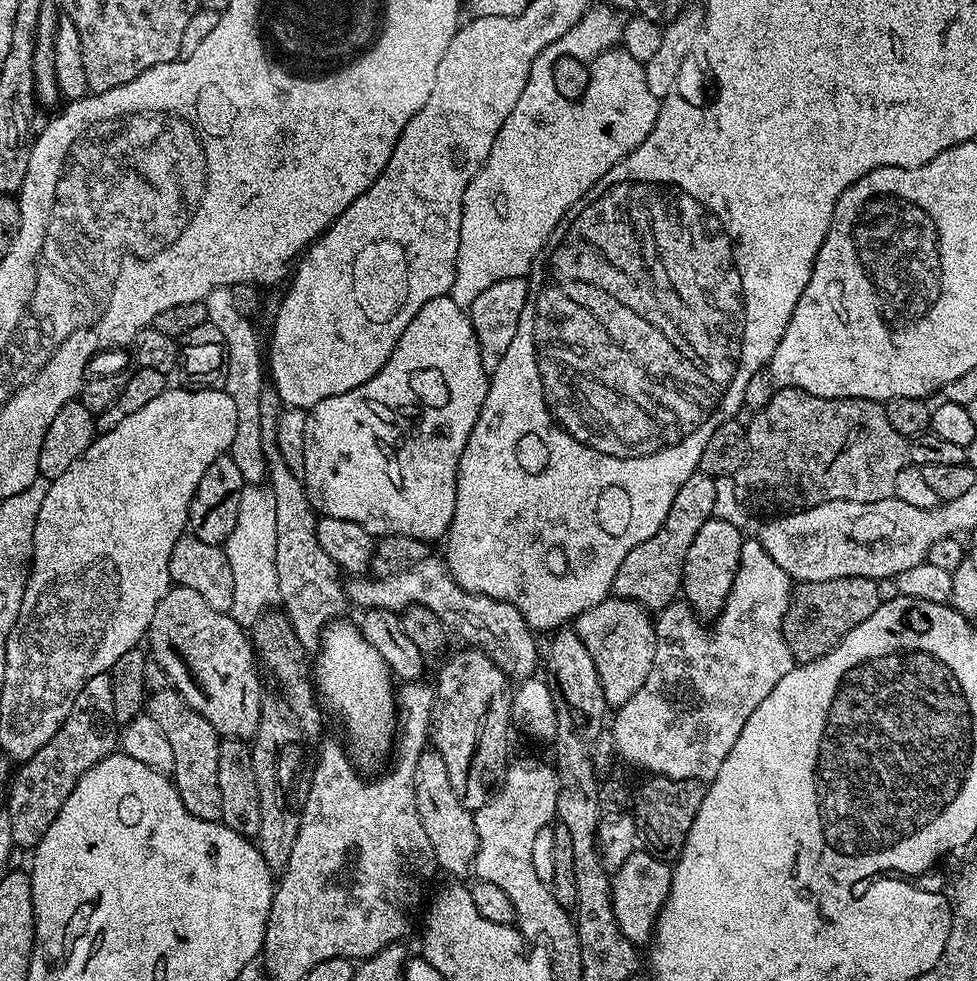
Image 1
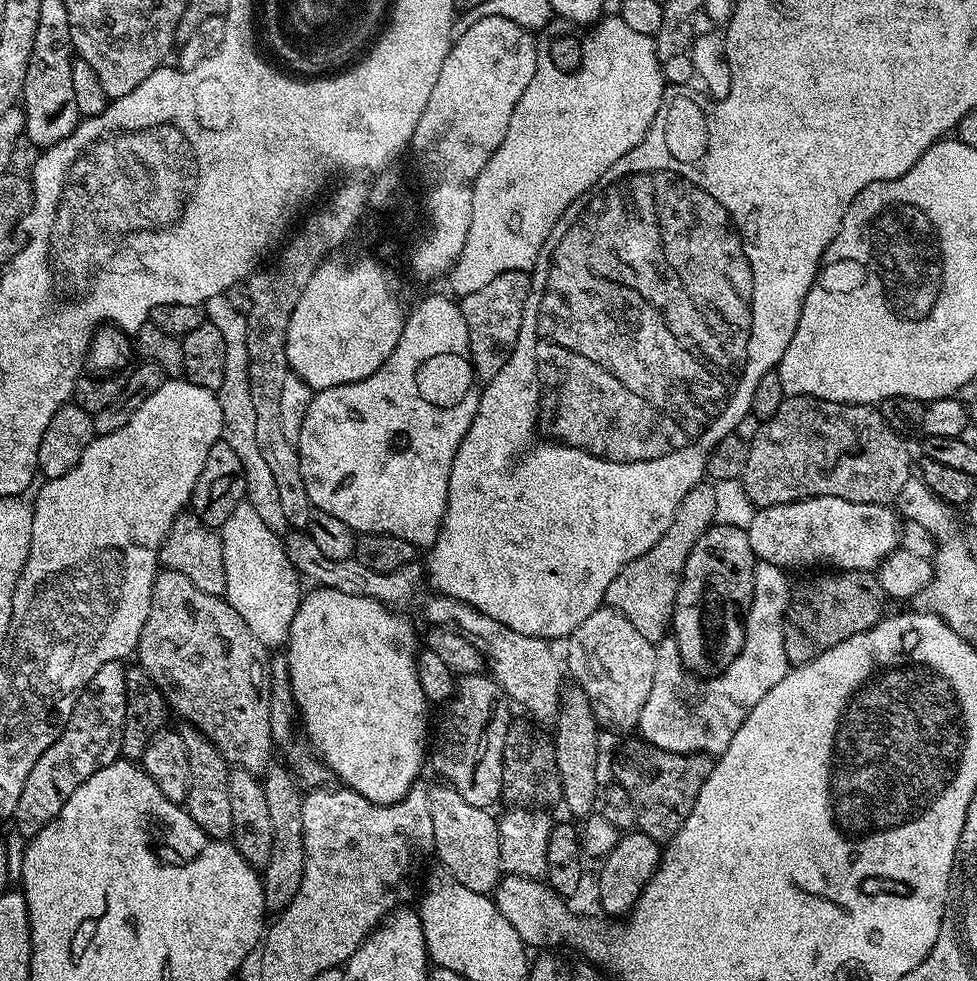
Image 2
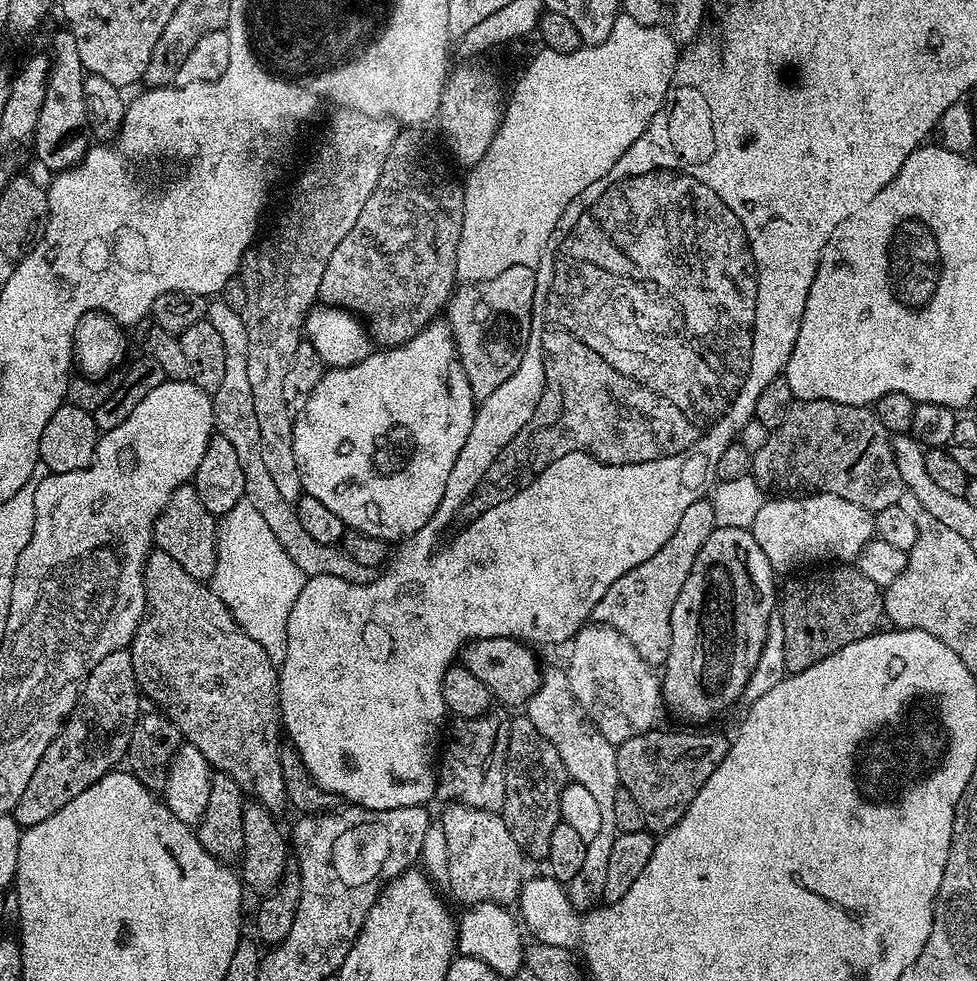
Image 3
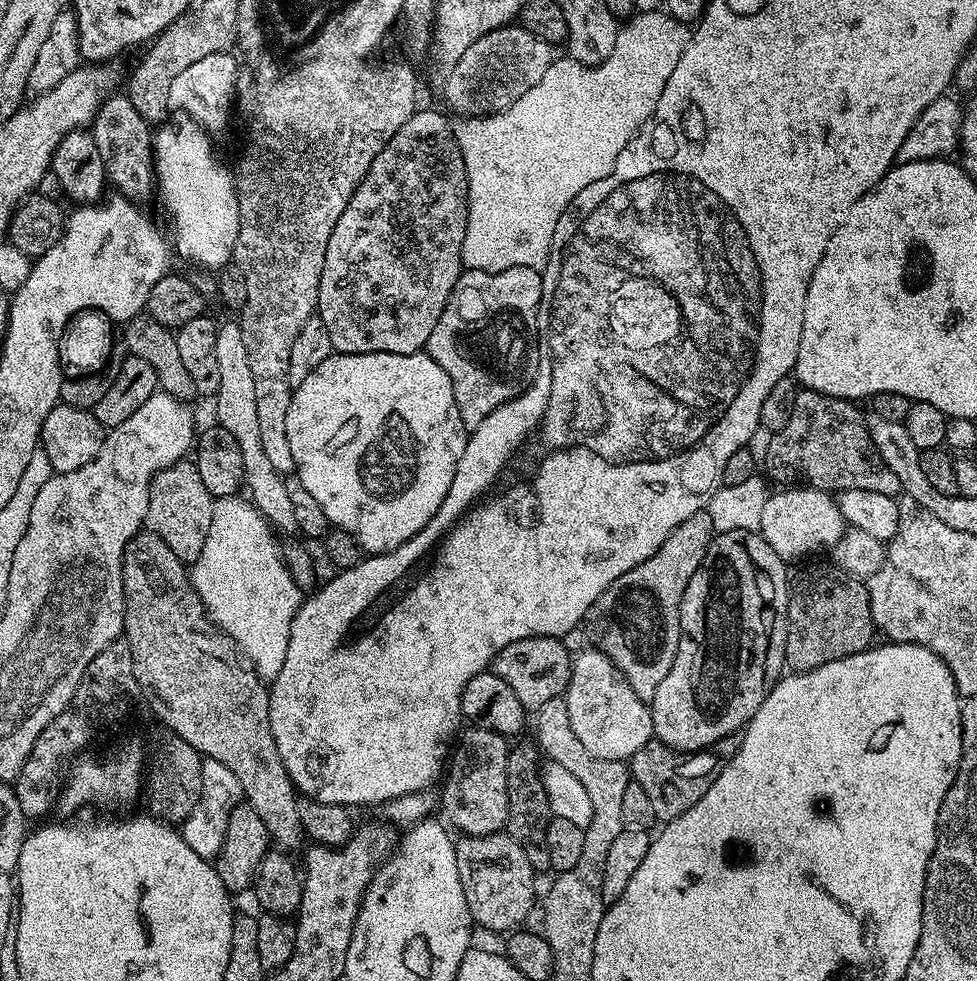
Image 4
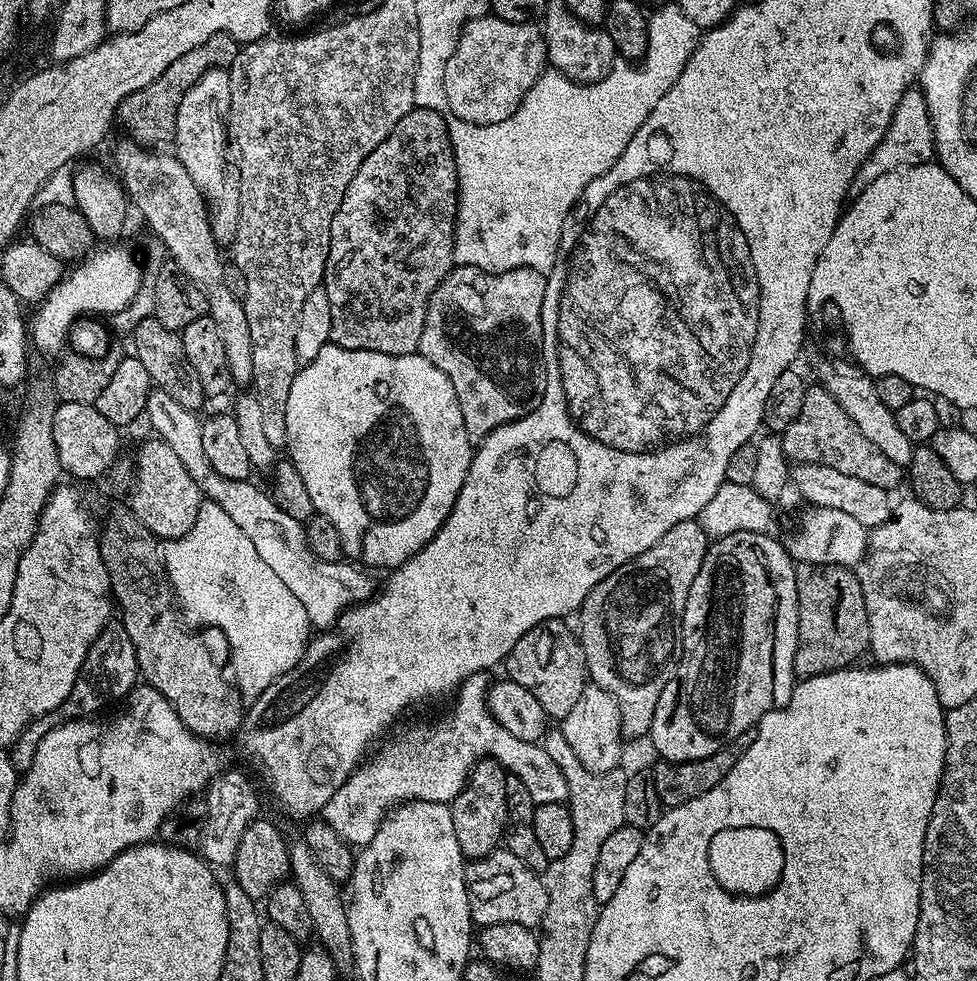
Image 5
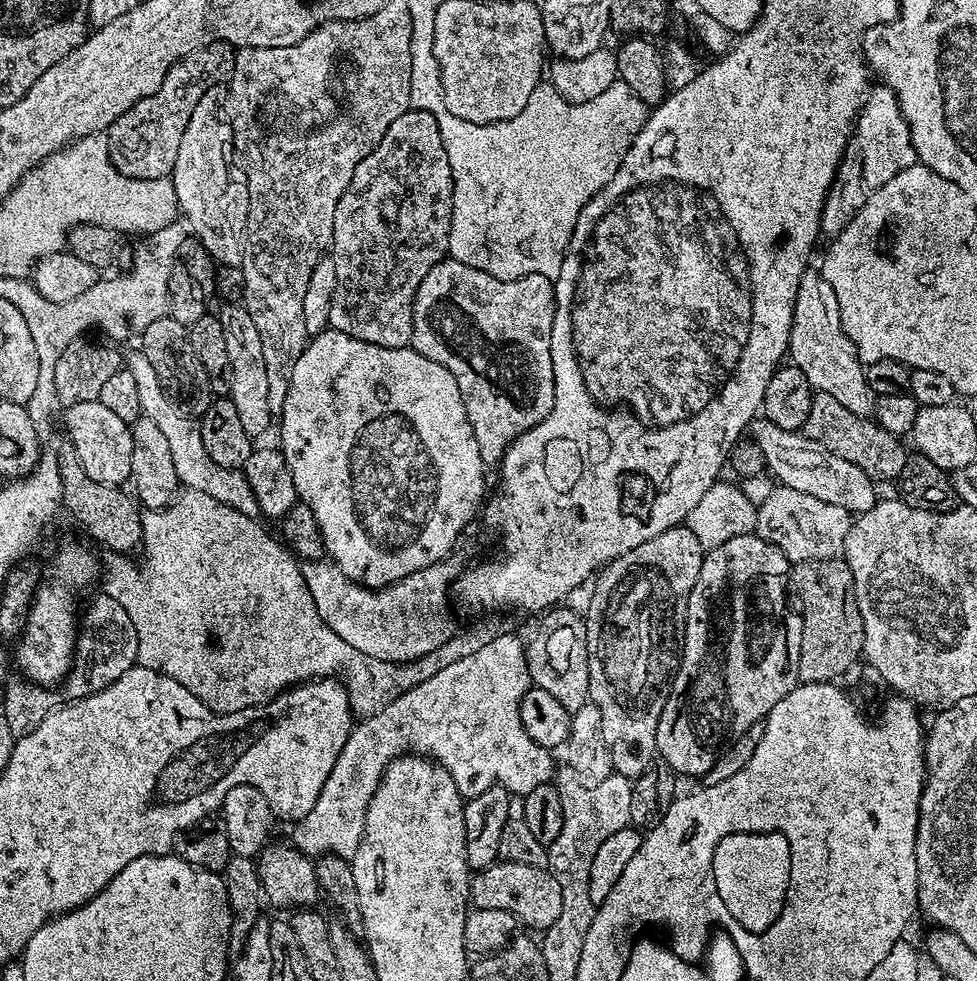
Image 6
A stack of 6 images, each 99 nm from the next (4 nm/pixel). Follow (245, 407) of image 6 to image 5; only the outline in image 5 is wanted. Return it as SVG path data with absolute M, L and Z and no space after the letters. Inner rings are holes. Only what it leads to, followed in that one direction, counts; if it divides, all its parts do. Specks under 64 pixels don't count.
M131 138L123 139L116 144L115 171L127 192L131 207L140 211L149 230L164 243L165 250L172 255L171 263L200 287L200 292L208 303L208 316L214 318L218 334L222 337L222 346L226 346L226 362L230 362L233 385L251 385L254 346L250 342L250 322L246 322L243 299L235 296L230 291L230 286L226 286L226 260L225 257L220 257L222 248L216 243L212 233L212 223L206 215L206 205L200 191L175 155L168 153L167 156L164 153L167 151L153 150L137 144Z

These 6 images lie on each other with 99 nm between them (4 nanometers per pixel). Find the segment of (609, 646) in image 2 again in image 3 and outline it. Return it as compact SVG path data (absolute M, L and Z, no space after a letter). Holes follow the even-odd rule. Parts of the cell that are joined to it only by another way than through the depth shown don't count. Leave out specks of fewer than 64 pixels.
M599 622L589 623L580 629L570 641L572 653L568 656L566 671L568 673L568 685L574 694L581 712L590 721L591 727L602 734L611 744L619 746L638 734L649 731L656 720L656 711L662 708L662 680L654 673L653 665L647 664L630 646L630 642L618 630L614 630L608 624Z

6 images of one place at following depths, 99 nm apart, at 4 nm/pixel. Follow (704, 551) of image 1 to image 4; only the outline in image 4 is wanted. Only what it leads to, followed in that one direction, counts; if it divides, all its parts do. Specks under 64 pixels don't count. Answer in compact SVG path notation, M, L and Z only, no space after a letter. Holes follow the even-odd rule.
M730 530L729 532L717 532L710 542L710 550L706 550L706 558L702 558L702 566L694 570L694 578L686 586L686 594L682 594L682 606L680 607L680 641L678 642L678 654L674 658L674 666L670 666L670 674L662 678L654 698L650 702L652 709L652 734L655 739L662 741L676 752L691 754L711 749L722 738L726 738L731 732L740 732L749 720L754 718L758 706L766 702L766 698L779 680L785 675L786 661L786 634L788 633L788 593L790 591L790 579L788 580L789 565L774 550L770 550L770 542L766 542L759 531L747 532L746 530Z

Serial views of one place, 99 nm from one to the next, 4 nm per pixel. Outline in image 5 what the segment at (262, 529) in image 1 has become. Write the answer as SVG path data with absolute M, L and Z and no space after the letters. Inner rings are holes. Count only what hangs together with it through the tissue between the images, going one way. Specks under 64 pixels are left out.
M205 499L194 526L177 540L167 541L162 551L174 600L183 615L196 624L209 624L224 635L232 651L230 676L241 697L262 695L266 686L300 663L310 639L306 610L290 594L286 582L258 558L254 542L238 530L222 506Z

